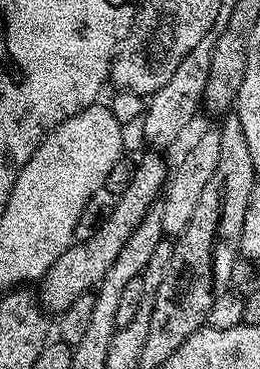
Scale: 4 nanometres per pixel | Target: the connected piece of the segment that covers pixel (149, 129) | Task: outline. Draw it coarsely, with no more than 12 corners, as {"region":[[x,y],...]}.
{"region":[[217,32],[184,55],[140,126],[168,148],[200,113]]}

